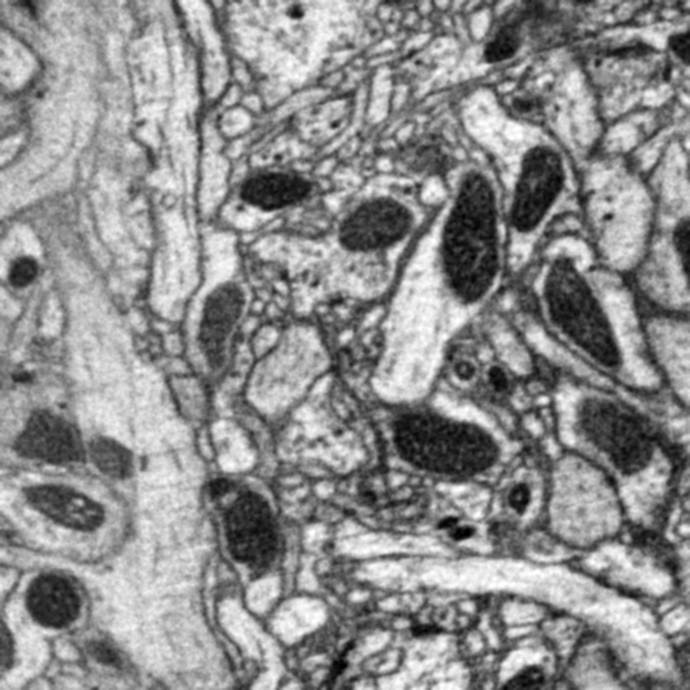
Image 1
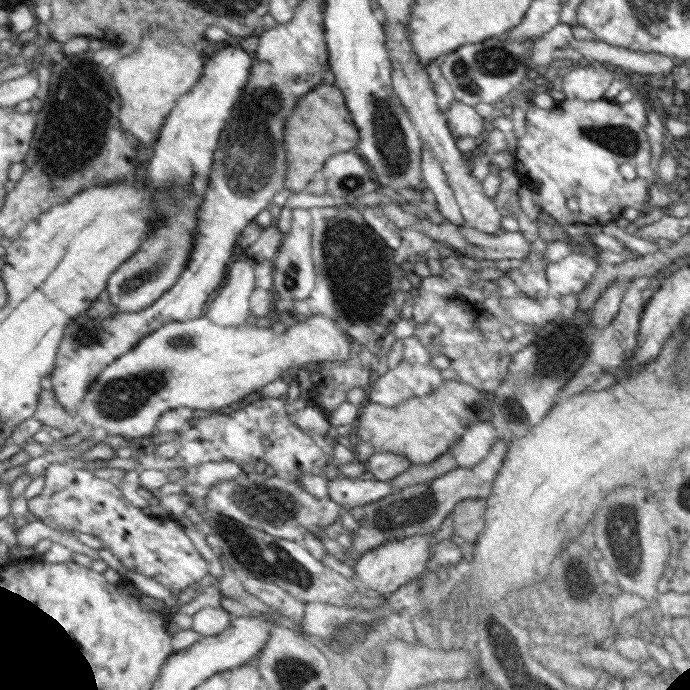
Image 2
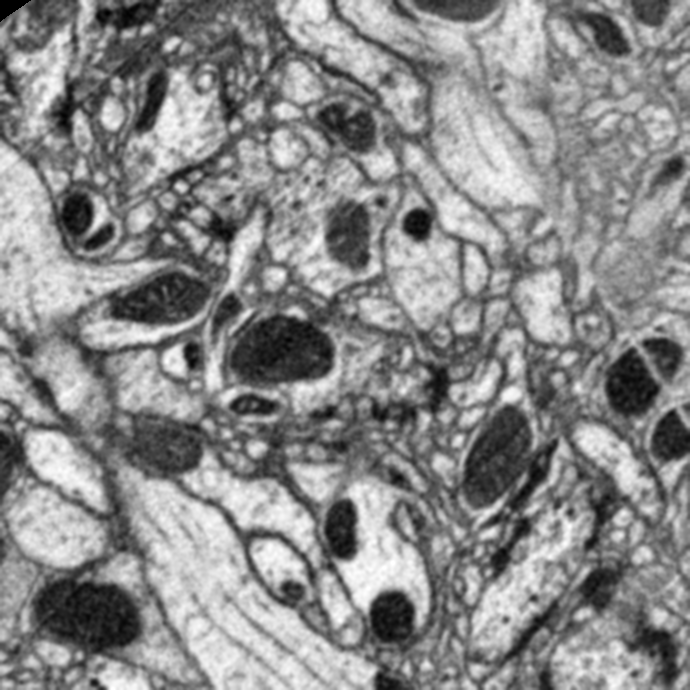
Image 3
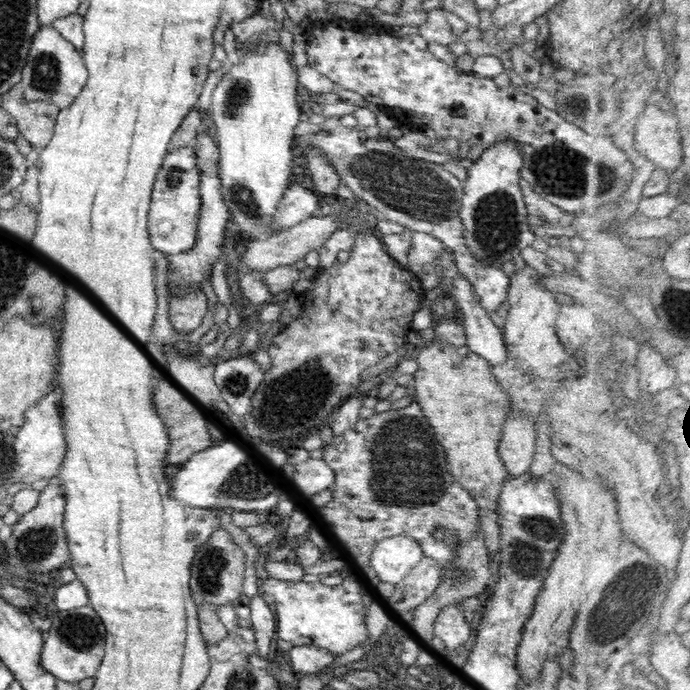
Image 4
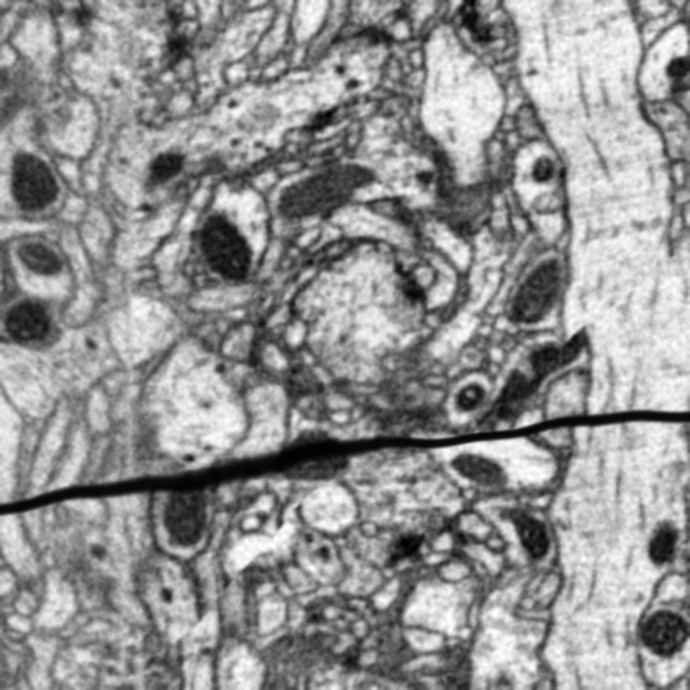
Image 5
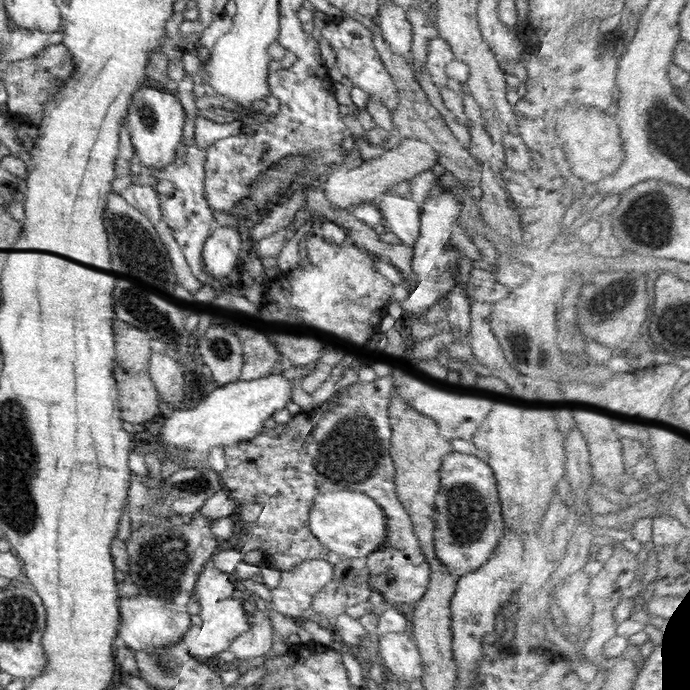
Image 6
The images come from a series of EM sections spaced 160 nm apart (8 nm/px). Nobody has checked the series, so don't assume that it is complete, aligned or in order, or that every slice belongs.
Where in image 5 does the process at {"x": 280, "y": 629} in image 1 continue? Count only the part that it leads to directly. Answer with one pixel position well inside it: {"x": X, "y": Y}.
{"x": 331, "y": 505}

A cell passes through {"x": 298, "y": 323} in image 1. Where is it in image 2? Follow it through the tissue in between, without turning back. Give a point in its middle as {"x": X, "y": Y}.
{"x": 421, "y": 428}

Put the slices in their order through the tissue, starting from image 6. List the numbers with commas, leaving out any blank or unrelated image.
6, 5, 4, 3, 2, 1

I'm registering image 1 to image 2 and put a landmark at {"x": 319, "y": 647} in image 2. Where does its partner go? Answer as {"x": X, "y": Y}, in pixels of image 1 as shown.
{"x": 153, "y": 191}

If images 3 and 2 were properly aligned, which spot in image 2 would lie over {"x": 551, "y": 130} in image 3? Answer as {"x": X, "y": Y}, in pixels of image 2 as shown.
{"x": 590, "y": 534}

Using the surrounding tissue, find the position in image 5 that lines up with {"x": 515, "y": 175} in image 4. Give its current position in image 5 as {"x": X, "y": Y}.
{"x": 208, "y": 180}

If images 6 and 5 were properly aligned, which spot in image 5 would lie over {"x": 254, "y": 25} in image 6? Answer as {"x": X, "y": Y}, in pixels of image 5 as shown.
{"x": 446, "y": 50}

